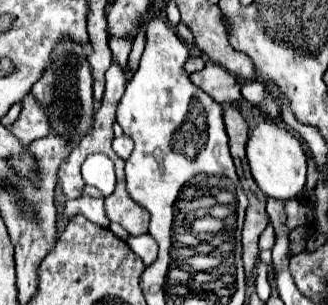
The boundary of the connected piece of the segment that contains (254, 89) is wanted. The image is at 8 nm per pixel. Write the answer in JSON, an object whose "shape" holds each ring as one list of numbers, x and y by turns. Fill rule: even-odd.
{"shape":[[247,81,245,85,241,85,241,93,247,101,257,105,263,99,263,85,257,83,257,81]]}

